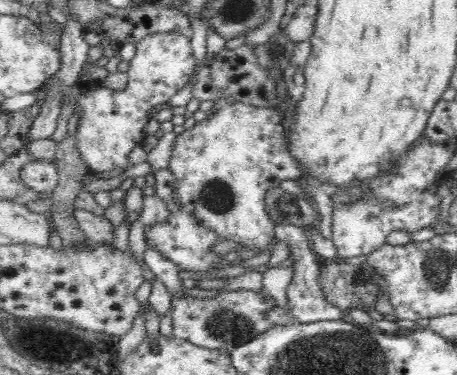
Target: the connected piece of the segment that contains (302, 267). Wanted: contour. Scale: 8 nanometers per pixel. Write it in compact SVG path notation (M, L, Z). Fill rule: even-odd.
M276 223L274 229L275 238L283 240L291 246L290 258L293 259L293 277L291 283L287 288L287 305L285 311L289 314L291 322L308 324L313 322L320 322L321 320L340 320L349 319L345 312L342 312L338 307L332 305L326 299L318 274L320 273L320 265L323 261L318 257L312 249L307 229L292 223Z

